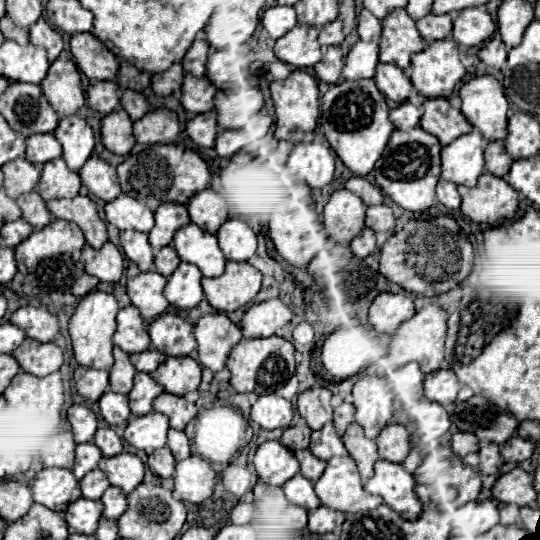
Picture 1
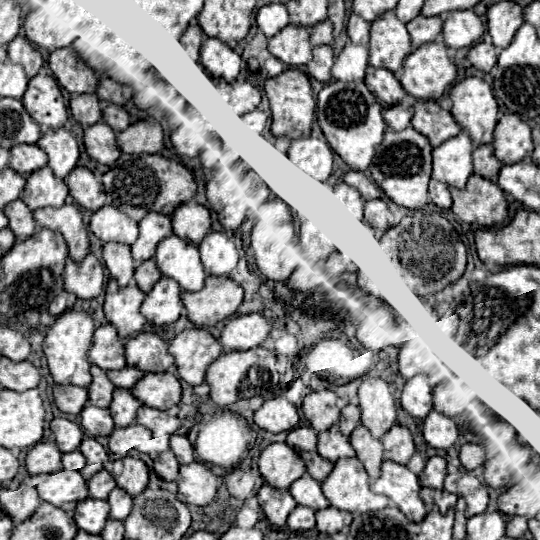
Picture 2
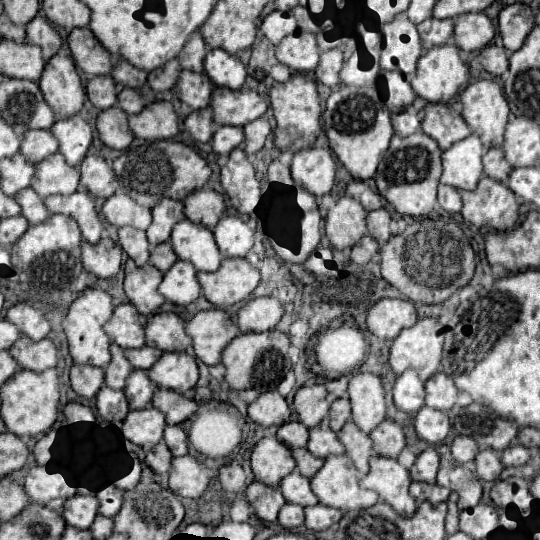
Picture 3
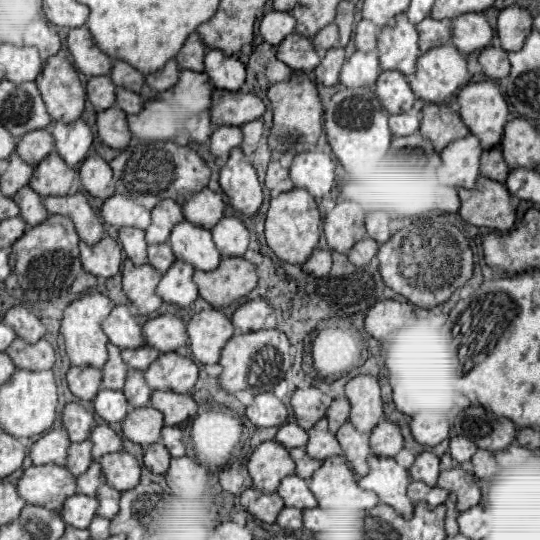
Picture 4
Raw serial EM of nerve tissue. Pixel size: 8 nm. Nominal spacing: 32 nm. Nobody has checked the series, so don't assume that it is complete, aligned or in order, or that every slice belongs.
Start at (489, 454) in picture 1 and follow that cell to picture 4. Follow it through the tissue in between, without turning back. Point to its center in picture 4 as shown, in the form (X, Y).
(485, 467)

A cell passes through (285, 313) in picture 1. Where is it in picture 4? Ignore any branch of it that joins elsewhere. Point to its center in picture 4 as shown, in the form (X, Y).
(250, 317)

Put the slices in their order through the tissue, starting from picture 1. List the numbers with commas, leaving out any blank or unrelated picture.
1, 2, 3, 4

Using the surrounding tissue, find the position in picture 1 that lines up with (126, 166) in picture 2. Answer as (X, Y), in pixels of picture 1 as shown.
(141, 156)

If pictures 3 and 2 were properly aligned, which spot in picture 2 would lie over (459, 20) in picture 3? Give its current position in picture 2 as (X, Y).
(447, 18)

